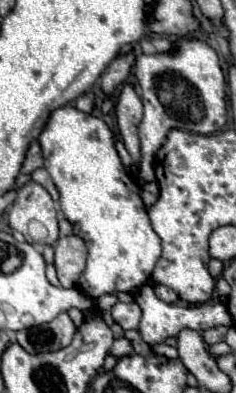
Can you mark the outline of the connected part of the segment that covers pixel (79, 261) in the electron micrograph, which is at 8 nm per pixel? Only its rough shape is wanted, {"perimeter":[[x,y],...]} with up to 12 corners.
{"perimeter":[[61,236],[55,268],[63,288],[77,288],[87,246],[81,236]]}

